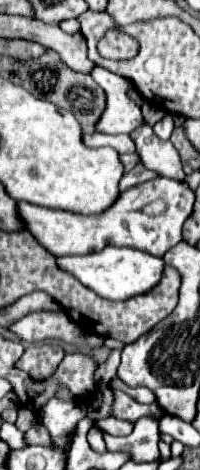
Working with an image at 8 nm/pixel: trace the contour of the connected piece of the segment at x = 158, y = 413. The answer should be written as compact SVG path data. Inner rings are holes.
M114 392L116 394L116 402L114 402L114 410L116 410L116 418L122 420L130 420L136 422L138 418L152 414L156 418L162 418L162 410L158 408L158 404L138 404L134 398L126 396L124 392Z

